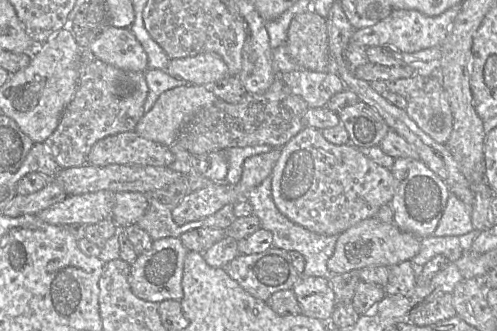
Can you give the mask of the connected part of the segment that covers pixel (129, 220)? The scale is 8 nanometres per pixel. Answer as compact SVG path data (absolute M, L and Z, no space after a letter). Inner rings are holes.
M118 192L114 195L111 219L118 228L136 224L148 206L145 193Z

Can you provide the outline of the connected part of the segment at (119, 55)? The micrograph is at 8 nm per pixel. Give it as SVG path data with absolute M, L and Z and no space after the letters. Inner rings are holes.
M107 26L88 49L101 61L123 70L144 73L149 68L142 45L126 28Z

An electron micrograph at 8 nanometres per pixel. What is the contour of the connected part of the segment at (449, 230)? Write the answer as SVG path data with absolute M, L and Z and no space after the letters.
M450 192L446 207L433 235L436 237L461 236L471 232L474 228L470 214L471 206L467 206Z

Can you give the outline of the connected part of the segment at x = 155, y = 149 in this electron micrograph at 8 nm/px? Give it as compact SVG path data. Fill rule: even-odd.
M129 131L108 136L96 142L87 156L86 163L98 167L113 164L169 167L174 160L175 158L170 147L143 138L135 131Z

